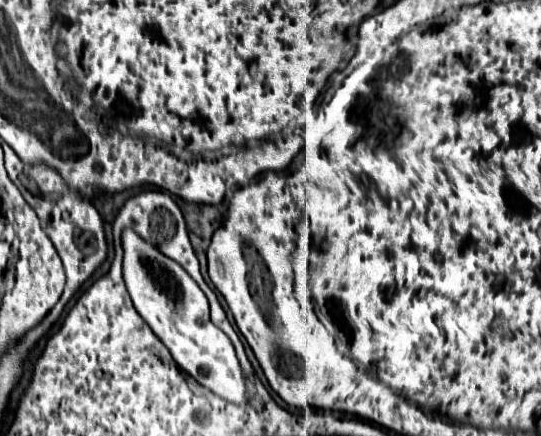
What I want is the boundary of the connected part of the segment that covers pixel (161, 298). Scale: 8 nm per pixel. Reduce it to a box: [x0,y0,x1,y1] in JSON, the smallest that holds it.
[123,229,247,405]

